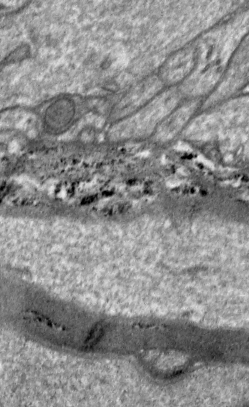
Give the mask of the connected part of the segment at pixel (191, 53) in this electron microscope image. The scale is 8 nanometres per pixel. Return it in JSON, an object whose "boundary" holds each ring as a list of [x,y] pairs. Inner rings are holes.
{"boundary":[[[189,44],[174,52],[159,69],[158,74],[166,87],[178,85],[191,73],[195,64],[196,49],[194,44]]]}

